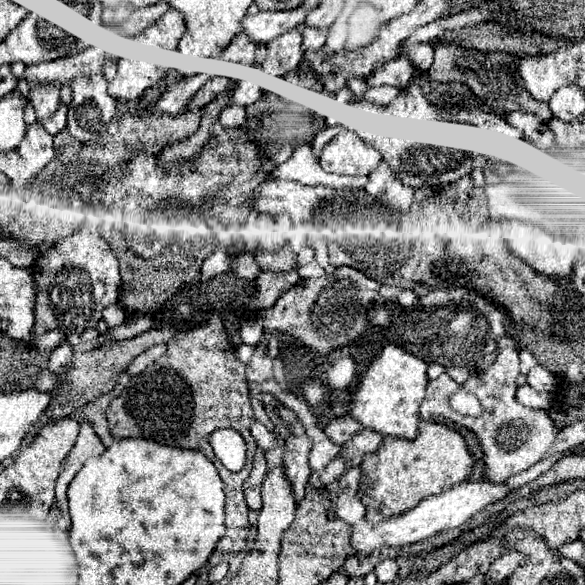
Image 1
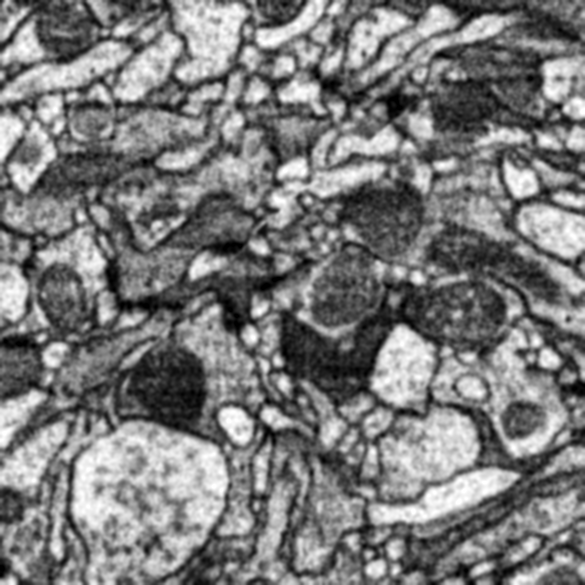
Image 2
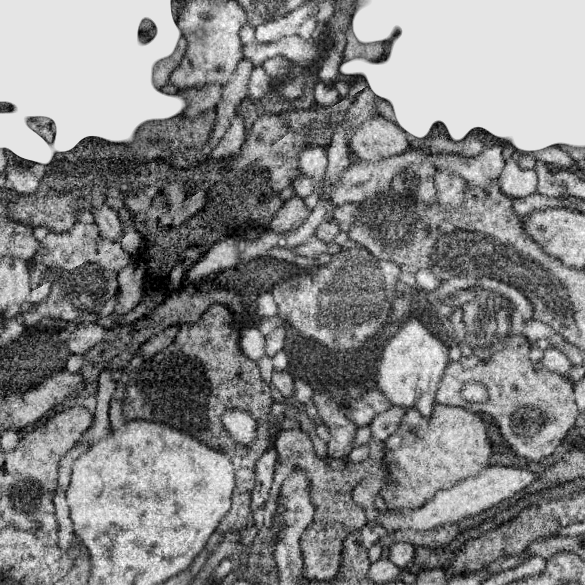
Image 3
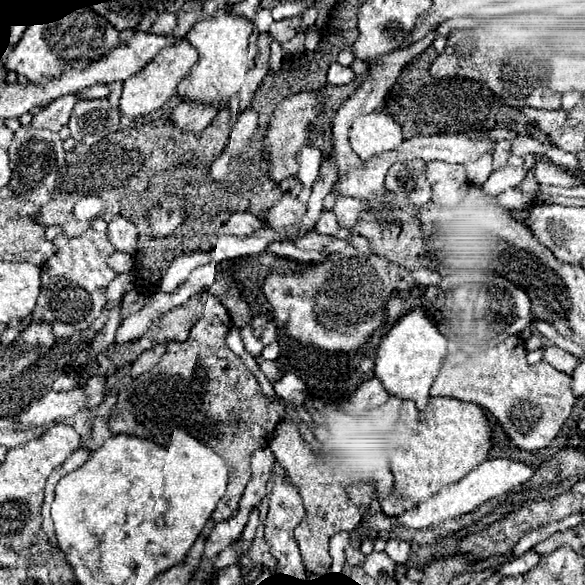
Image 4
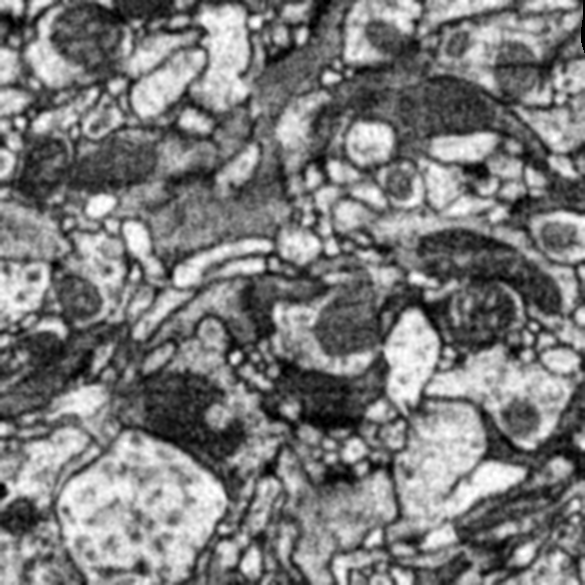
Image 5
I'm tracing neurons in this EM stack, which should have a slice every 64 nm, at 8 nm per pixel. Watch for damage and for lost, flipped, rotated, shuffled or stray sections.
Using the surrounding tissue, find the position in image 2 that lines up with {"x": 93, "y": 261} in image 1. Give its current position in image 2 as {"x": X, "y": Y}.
{"x": 82, "y": 259}

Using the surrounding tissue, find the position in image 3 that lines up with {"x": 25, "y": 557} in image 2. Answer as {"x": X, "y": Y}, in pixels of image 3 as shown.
{"x": 28, "y": 560}

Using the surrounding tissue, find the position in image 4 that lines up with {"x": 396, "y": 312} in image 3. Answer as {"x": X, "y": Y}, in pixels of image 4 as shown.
{"x": 389, "y": 306}

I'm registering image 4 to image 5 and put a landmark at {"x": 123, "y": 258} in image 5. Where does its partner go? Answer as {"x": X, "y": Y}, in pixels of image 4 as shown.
{"x": 114, "y": 260}

